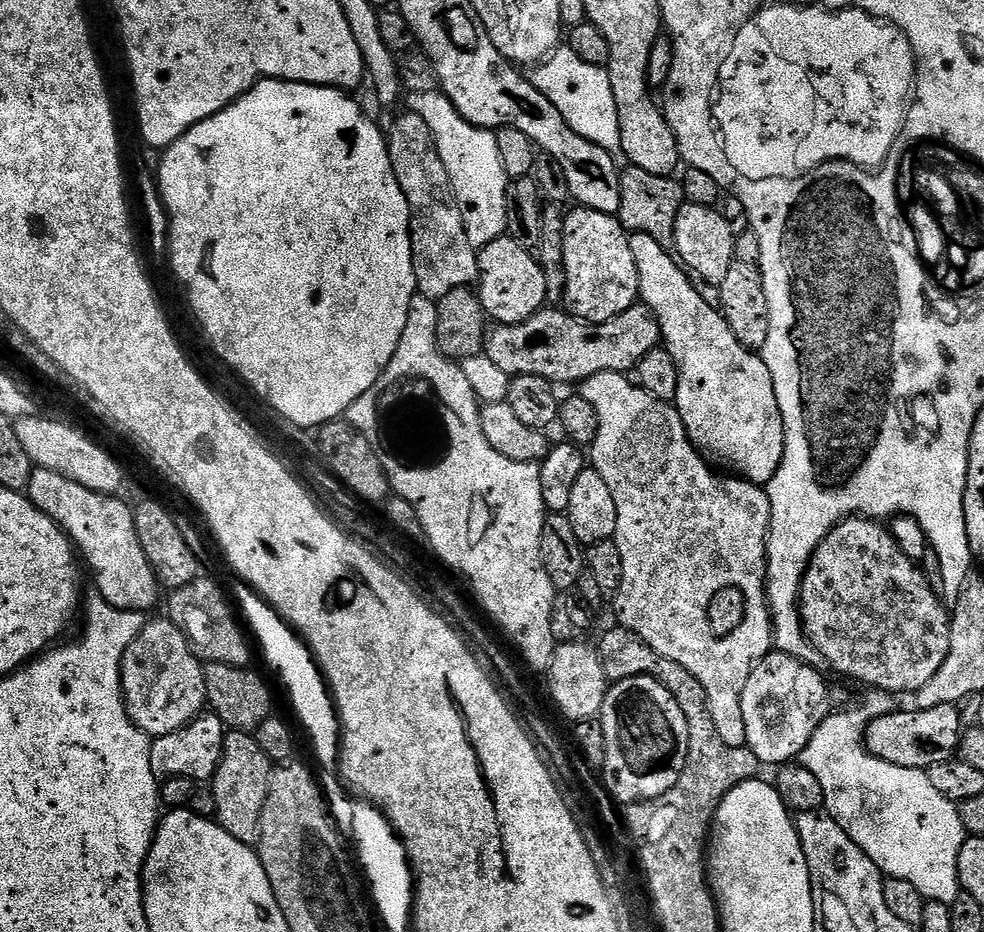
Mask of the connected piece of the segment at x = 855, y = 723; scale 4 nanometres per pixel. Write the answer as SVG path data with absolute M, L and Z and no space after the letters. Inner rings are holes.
M872 690L857 708L832 712L836 720L852 720L852 740L856 754L846 754L844 760L834 760L836 766L824 766L816 770L814 778L822 782L824 808L828 815L854 838L856 845L871 858L888 878L902 878L910 882L924 895L925 901L937 900L952 905L954 886L942 872L928 840L940 840L950 836L966 836L959 807L946 799L930 783L923 771L909 770L879 760L864 745L864 732L874 718L897 711L889 693Z

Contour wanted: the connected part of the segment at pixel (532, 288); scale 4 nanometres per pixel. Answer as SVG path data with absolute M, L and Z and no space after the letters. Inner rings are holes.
M505 234L479 249L480 279L478 295L484 304L484 311L493 321L500 324L521 324L549 303L550 287L539 259L528 252L521 241Z

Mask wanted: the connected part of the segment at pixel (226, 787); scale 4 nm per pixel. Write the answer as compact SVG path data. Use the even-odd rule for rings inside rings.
M232 730L224 738L224 756L210 787L216 803L215 819L238 842L255 846L260 837L260 819L266 806L268 787L274 771L273 761L258 746L255 735Z

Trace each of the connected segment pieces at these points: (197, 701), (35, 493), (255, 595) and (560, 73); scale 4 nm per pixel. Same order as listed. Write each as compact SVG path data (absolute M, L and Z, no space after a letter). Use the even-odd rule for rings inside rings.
M163 619L145 623L138 638L130 642L120 667L128 716L150 738L165 736L190 723L208 704L205 665L184 637L184 631L171 619Z
M36 468L28 482L26 489L28 499L34 502L40 510L72 539L73 545L78 549L83 563L92 567L92 580L96 583L95 591L110 606L127 612L151 613L150 610L160 600L162 585L156 576L156 571L150 566L146 558L146 550L142 550L142 542L138 542L136 523L132 517L133 509L116 494L95 492L70 478L46 468Z
M237 583L235 603L240 603L239 611L244 611L243 619L248 619L247 627L252 627L251 635L260 639L260 648L268 659L268 664L280 675L282 683L288 687L288 696L292 699L292 708L300 719L302 727L308 731L312 739L312 748L316 751L316 760L324 770L337 767L340 755L340 717L333 701L331 692L328 691L328 681L320 673L320 666L316 657L312 655L311 648L300 639L291 624L256 591L247 584Z
M560 46L547 60L535 65L527 77L535 88L550 98L550 102L554 102L554 106L558 106L562 118L566 118L568 125L582 134L582 138L602 146L607 152L621 151L620 115L611 75L604 68L582 62L571 46Z

